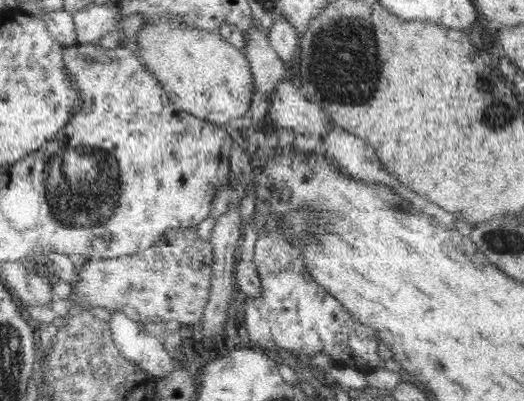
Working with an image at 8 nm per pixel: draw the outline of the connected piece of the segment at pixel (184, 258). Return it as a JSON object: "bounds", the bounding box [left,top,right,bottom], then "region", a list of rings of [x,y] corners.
{"bounds":[69,228,212,326],"region":[[[176,228],[166,232],[152,247],[132,255],[110,259],[86,258],[78,269],[78,281],[71,284],[69,299],[80,309],[90,307],[118,310],[136,322],[167,324],[177,321],[179,324],[199,326],[210,297],[212,263],[212,242],[202,240],[196,229]]]}

